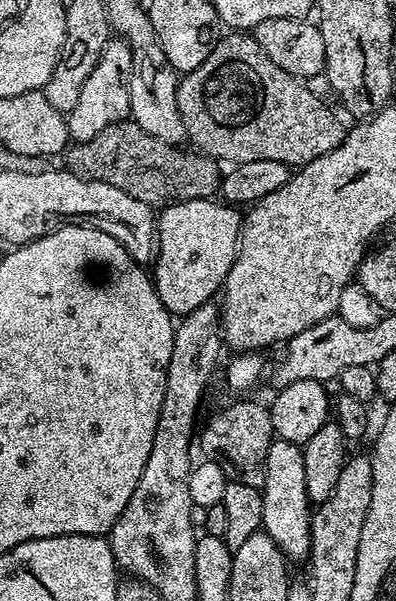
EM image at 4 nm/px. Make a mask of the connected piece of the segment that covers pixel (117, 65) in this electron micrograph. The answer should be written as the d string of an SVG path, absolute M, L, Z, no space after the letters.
M111 38L99 54L99 62L95 62L95 70L87 74L87 82L83 82L83 91L79 94L79 102L75 102L75 110L67 113L69 121L69 138L73 142L87 142L95 138L95 134L103 134L107 126L120 124L130 119L129 115L129 79L131 78L131 50L127 42L120 38Z

